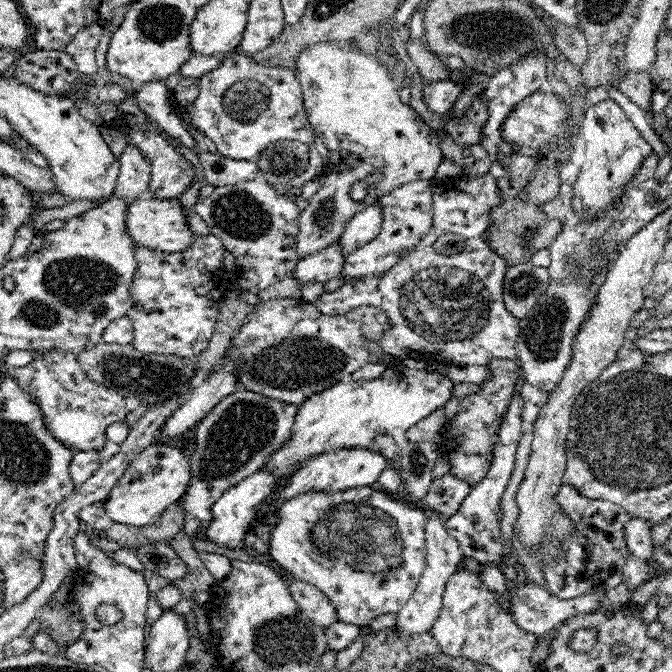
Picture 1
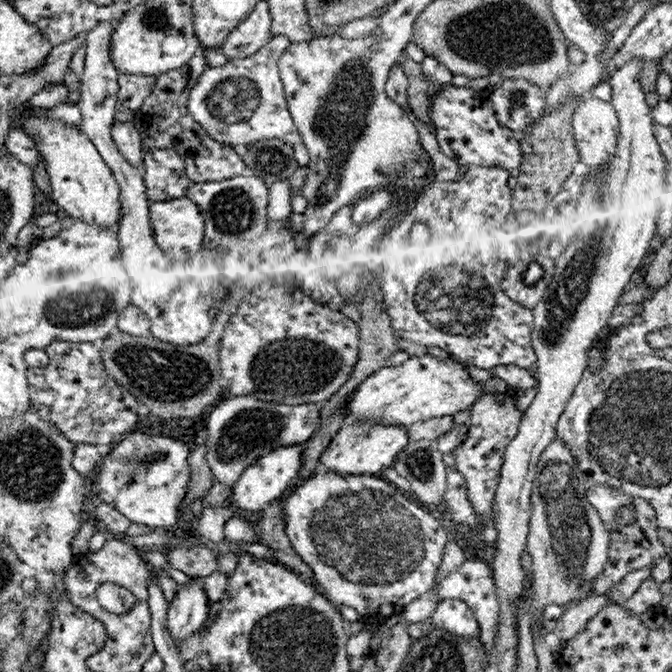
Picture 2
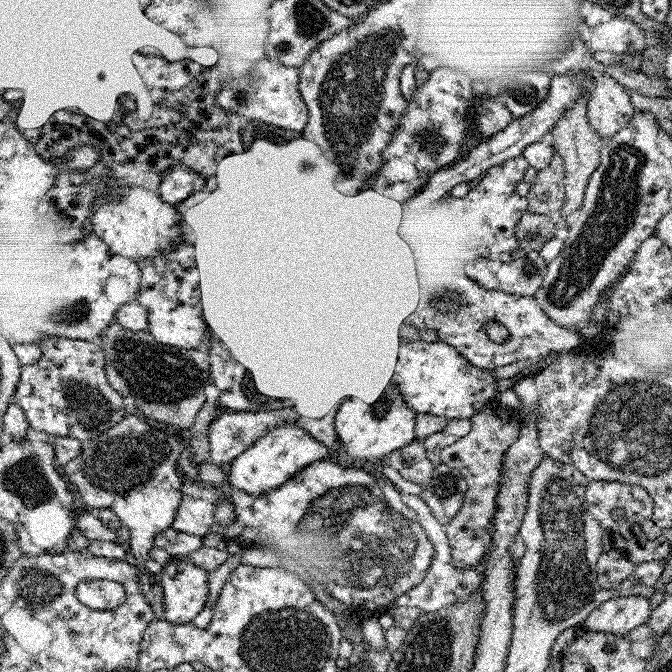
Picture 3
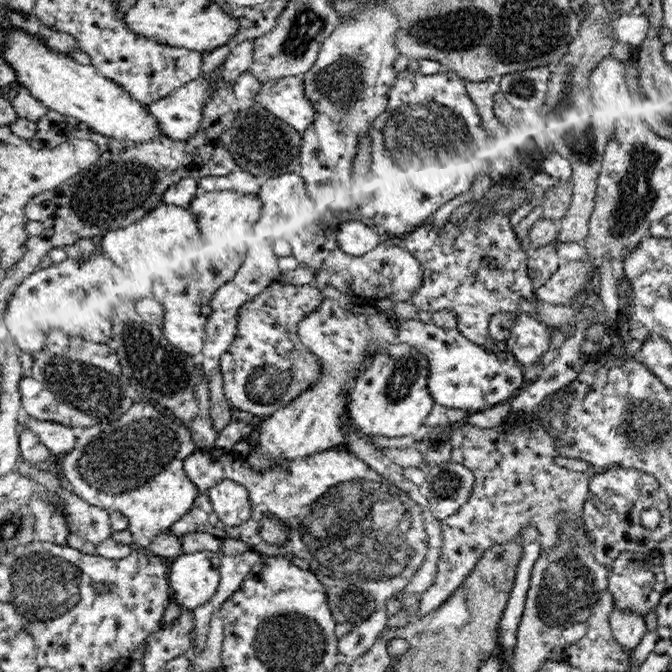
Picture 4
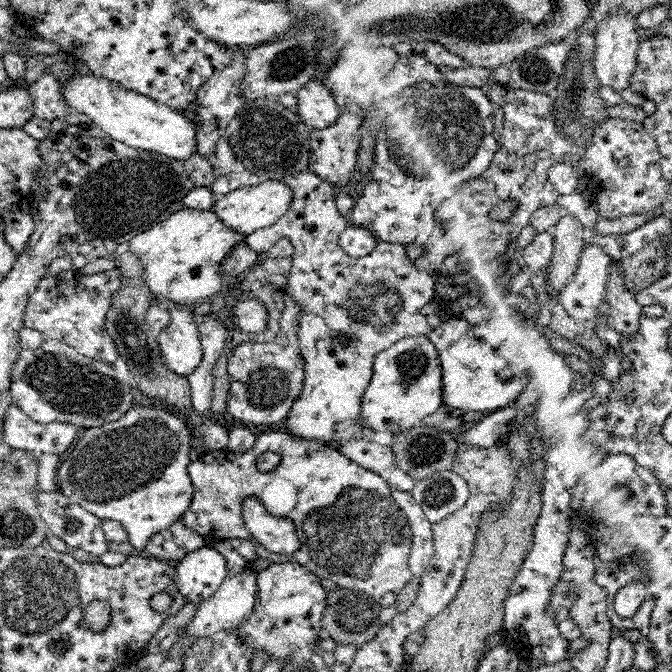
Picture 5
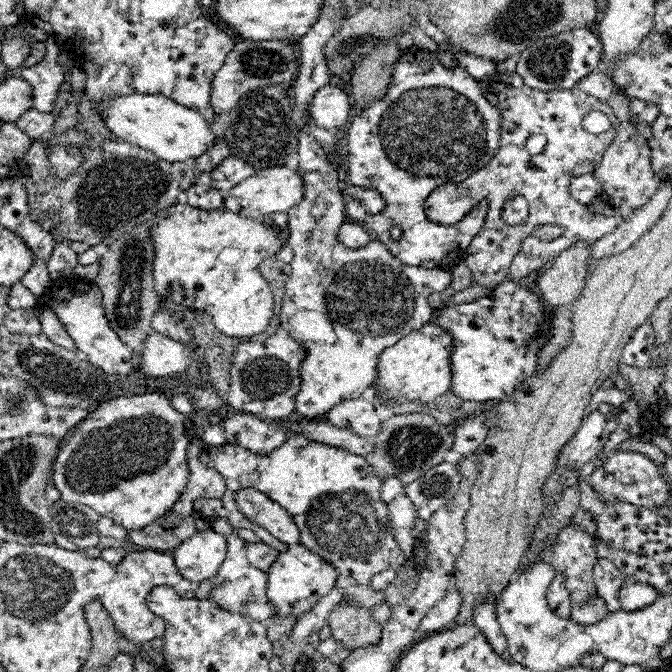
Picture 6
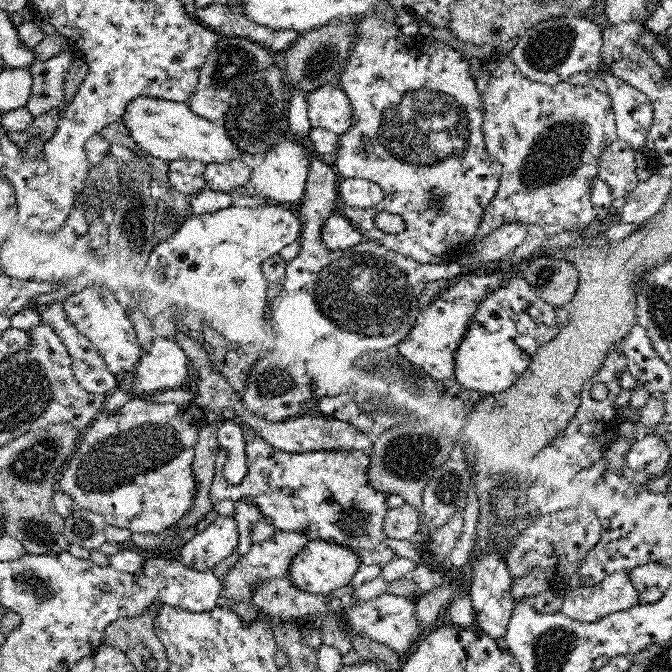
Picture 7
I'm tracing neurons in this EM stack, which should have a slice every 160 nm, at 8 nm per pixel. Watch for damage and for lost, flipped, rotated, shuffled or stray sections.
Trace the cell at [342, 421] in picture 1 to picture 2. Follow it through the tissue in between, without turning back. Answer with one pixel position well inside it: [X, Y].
[421, 389]

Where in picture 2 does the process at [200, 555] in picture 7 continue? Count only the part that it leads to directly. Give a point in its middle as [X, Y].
[188, 612]

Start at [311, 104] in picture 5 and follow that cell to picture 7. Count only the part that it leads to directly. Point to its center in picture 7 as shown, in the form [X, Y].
[330, 108]

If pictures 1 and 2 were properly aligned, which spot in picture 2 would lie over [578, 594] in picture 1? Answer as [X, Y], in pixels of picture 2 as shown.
[586, 592]

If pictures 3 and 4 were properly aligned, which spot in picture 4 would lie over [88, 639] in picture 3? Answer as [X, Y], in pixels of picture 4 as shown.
[94, 637]

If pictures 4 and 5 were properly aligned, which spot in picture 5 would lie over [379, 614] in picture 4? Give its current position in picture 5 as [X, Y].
[377, 621]

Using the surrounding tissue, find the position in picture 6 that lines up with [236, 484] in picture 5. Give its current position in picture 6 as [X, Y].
[232, 479]

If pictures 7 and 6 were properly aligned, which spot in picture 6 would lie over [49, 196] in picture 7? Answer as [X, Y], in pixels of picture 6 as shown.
[56, 199]

